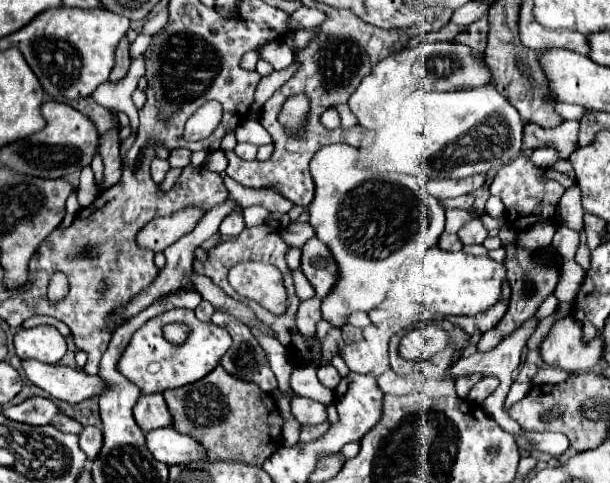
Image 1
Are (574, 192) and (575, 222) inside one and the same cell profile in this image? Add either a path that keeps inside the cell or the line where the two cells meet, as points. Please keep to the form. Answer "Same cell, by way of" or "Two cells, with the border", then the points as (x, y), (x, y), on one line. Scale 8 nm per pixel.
Same cell, by way of (575, 207)

